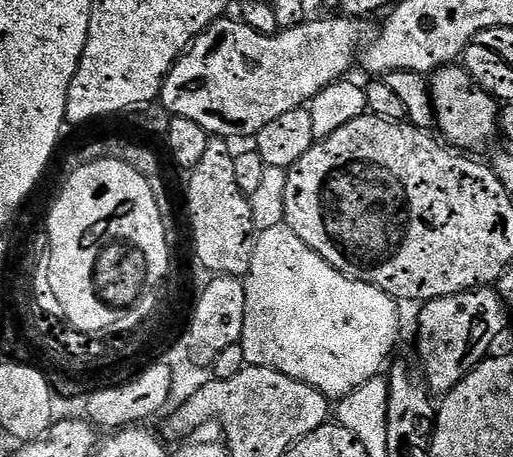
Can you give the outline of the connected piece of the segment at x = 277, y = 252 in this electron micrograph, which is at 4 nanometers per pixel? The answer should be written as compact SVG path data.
M282 224L277 227L262 231L254 239L255 251L251 257L251 266L245 275L245 328L241 339L241 351L243 350L243 362L249 366L264 366L273 368L293 380L301 380L313 388L317 388L328 400L338 400L344 398L349 392L353 392L365 380L380 377L383 365L387 362L387 357L395 350L395 345L399 342L399 306L400 303L385 293L381 288L371 286L367 282L358 282L355 278L345 276L332 268L323 257L309 244L305 244L298 236Z

